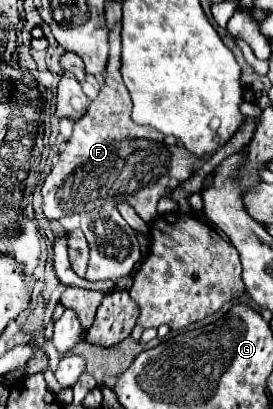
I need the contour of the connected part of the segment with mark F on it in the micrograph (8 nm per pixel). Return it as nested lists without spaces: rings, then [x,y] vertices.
[[[121,25],[111,29],[109,33],[109,63],[107,63],[107,75],[105,85],[101,87],[97,99],[91,101],[89,111],[75,123],[73,135],[65,145],[65,151],[59,153],[59,161],[53,165],[51,173],[47,175],[43,183],[43,213],[49,221],[61,219],[69,213],[81,213],[81,211],[93,211],[95,205],[117,205],[117,203],[129,203],[137,215],[151,223],[157,217],[157,203],[163,195],[173,191],[179,183],[187,181],[193,175],[193,165],[199,161],[193,153],[189,153],[183,145],[167,145],[163,133],[151,127],[141,127],[131,121],[131,97],[127,87],[123,85],[119,67],[119,55],[121,55]]]

